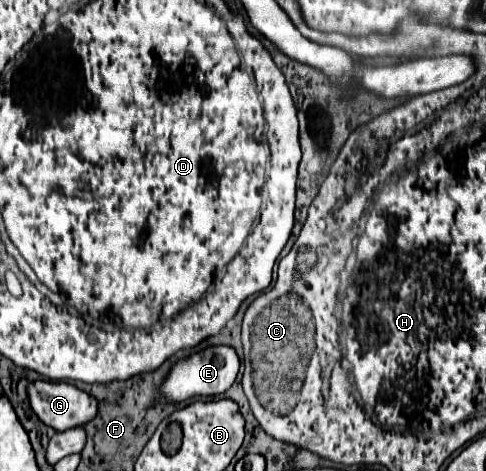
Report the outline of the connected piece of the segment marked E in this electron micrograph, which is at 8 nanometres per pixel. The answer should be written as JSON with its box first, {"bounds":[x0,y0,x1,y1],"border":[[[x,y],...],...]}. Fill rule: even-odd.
{"bounds":[161,345,239,403],"border":[[[225,345],[209,347],[201,353],[191,355],[189,359],[181,361],[181,365],[177,365],[169,373],[169,377],[163,381],[161,391],[163,391],[163,397],[173,403],[195,397],[195,395],[219,395],[233,385],[237,371],[239,371],[239,357],[233,347],[225,347]]]}

